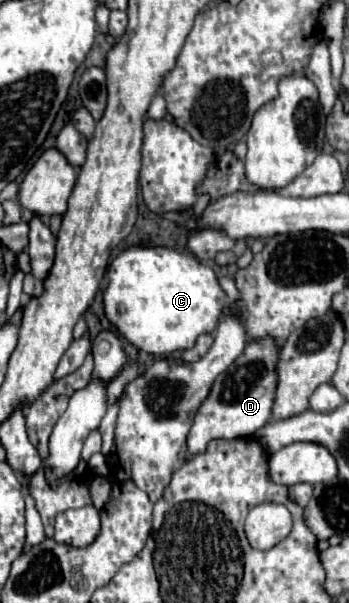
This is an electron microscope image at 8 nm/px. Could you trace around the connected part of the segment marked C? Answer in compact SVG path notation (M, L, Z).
M127 248L109 266L109 286L103 292L105 316L119 332L139 350L149 354L171 354L195 346L201 334L211 334L227 308L227 294L223 292L213 268L201 264L189 252L177 252L171 248Z

